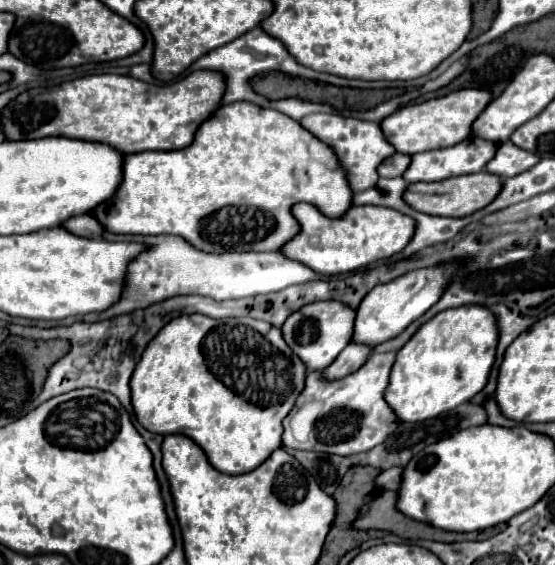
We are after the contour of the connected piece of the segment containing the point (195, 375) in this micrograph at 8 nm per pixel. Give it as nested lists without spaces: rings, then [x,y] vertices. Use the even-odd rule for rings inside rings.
[[[181,315],[171,319],[145,347],[131,377],[133,409],[137,421],[159,435],[185,435],[207,455],[209,463],[227,475],[249,473],[281,447],[281,421],[295,405],[305,385],[305,367],[285,345],[281,329],[251,317],[215,321],[205,315]]]

